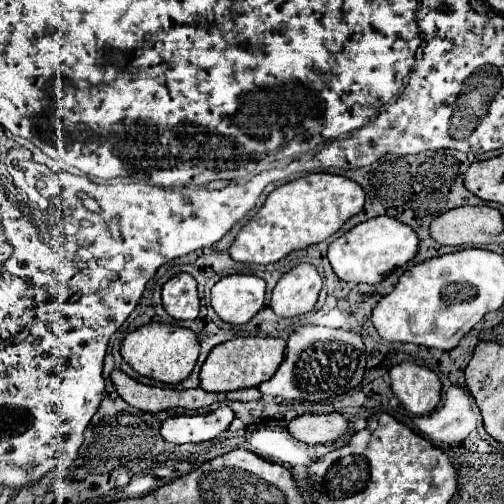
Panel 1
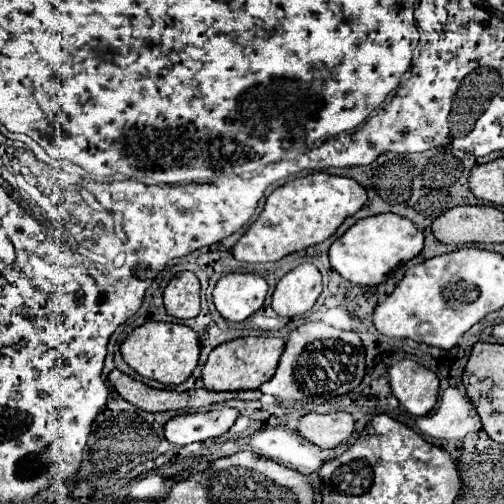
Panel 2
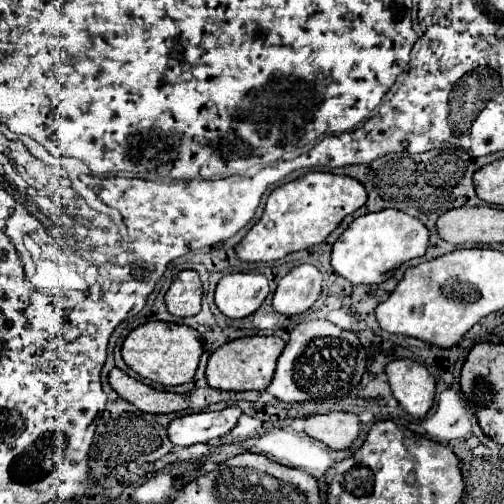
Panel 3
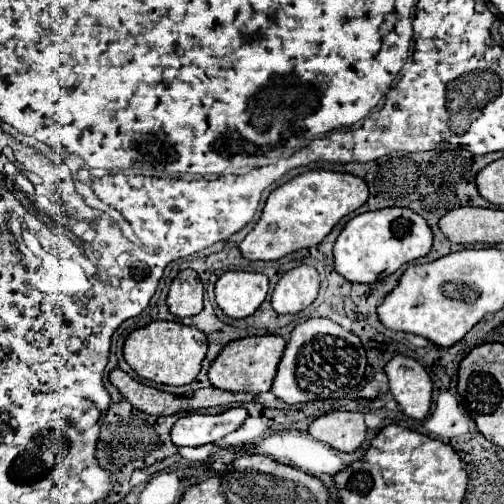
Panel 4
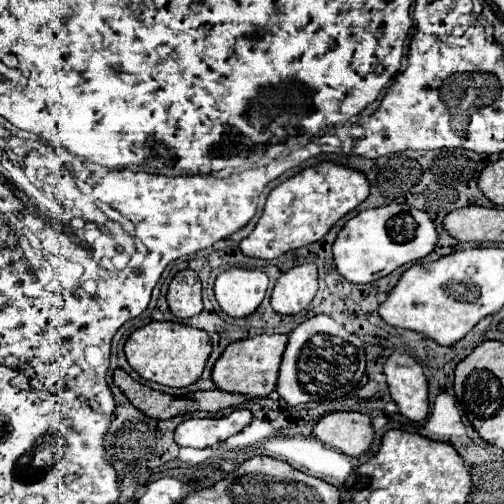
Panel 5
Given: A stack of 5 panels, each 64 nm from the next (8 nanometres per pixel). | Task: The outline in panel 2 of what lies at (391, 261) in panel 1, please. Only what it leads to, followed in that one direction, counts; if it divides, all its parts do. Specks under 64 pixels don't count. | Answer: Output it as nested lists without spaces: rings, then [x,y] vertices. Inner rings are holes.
[[[386,212],[362,218],[354,226],[350,226],[346,234],[340,236],[330,246],[330,266],[350,284],[376,286],[384,282],[396,266],[418,256],[422,248],[424,248],[424,232],[416,228],[412,220]]]

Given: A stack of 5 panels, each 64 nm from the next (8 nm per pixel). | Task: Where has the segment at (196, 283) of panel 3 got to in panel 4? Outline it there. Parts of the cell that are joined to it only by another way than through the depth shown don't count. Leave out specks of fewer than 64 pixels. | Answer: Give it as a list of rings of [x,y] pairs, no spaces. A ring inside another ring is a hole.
[[[180,270],[172,280],[168,308],[178,318],[202,312],[202,282],[194,270]]]

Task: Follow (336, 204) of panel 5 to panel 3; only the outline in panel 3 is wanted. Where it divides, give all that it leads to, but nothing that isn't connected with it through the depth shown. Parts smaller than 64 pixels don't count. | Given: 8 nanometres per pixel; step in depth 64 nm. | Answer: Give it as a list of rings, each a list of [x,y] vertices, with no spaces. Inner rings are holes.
[[[306,172],[304,176],[274,188],[268,196],[262,218],[236,246],[236,254],[246,262],[272,262],[290,252],[322,244],[344,216],[356,212],[366,202],[364,184],[356,178],[332,172]]]

